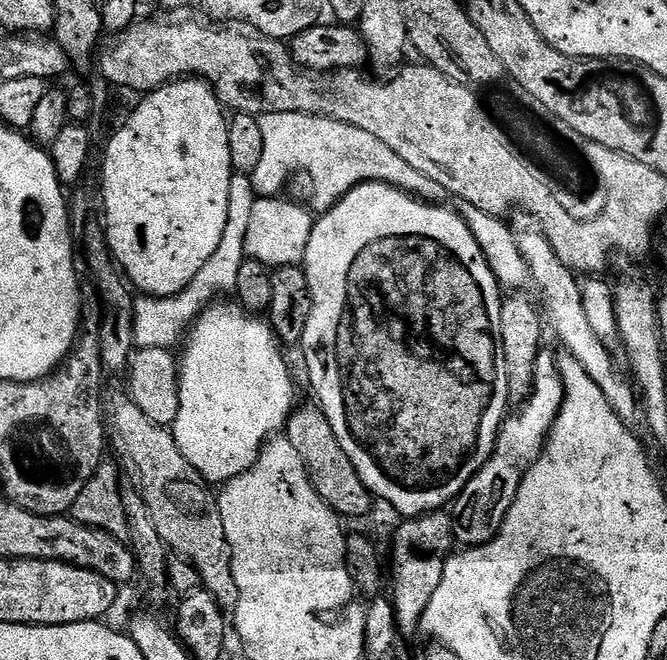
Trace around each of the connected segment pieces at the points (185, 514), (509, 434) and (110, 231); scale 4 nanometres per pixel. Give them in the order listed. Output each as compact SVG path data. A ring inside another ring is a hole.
M123 391L116 392L106 400L106 426L110 431L110 440L116 443L116 448L136 467L140 475L138 487L144 496L146 506L150 506L150 518L154 518L154 526L158 526L158 534L162 534L165 544L173 553L179 554L185 560L192 561L196 567L196 576L201 580L203 591L214 594L214 598L225 610L235 609L238 602L238 586L234 582L234 570L232 569L232 551L230 542L226 542L226 526L222 526L222 514L217 497L213 489L186 462L182 450L178 450L178 442L173 436L171 427L150 422L142 410L133 402L131 395Z
M542 348L535 362L535 380L531 394L505 419L492 456L482 466L482 470L478 470L478 474L470 478L470 482L454 501L451 509L454 534L461 545L488 544L500 533L500 527L518 494L524 475L542 454L544 444L548 441L548 431L554 426L562 410L564 398L565 386L557 353Z
M181 78L163 84L147 93L144 100L128 116L124 128L120 128L112 136L108 149L104 152L104 220L103 227L106 229L108 249L112 252L112 259L116 261L121 273L130 281L133 289L139 290L146 296L173 296L190 282L206 261L214 255L214 250L222 242L222 234L226 230L226 206L230 206L230 182L233 178L232 163L230 162L230 138L228 137L228 121L226 109L216 97L215 90L208 85L203 78Z

